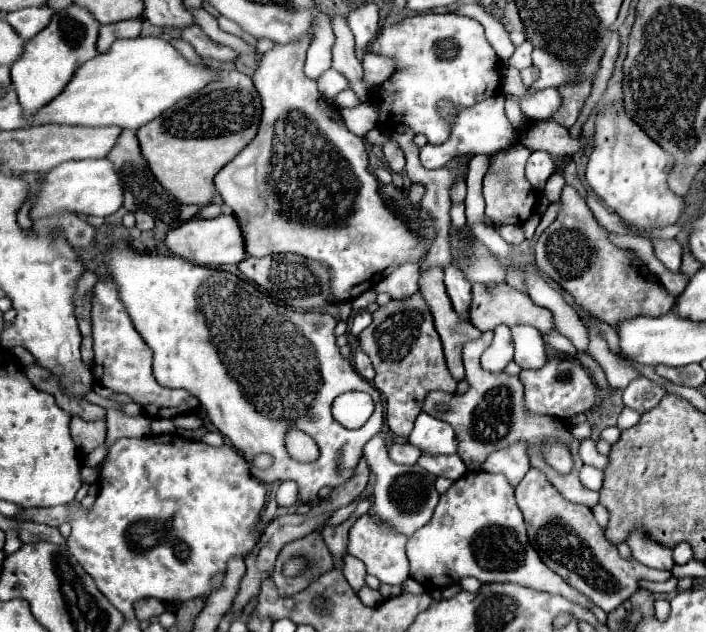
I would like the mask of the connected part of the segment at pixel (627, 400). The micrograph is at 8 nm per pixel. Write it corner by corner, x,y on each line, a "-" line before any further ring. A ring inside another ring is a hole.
637,378
633,380
625,392
623,392
623,404
629,408
635,408
639,412
647,412
657,406
657,402
665,396
667,392
653,380
649,378

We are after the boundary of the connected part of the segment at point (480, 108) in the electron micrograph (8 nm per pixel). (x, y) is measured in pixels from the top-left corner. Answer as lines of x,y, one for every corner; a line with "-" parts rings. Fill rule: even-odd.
497,94
493,98
487,98
487,100
481,100
475,106
459,108
459,110
456,110
449,101
439,101
438,112
450,122
451,135
445,144
437,144
437,146
425,144
419,153
421,165
433,170
433,168
443,168
449,160
453,160
455,156
461,156
461,154
485,154
485,156
491,156
491,154
495,154
499,150
509,148
517,140
517,132
511,126
511,122
507,120
503,106
505,106
505,98
501,94

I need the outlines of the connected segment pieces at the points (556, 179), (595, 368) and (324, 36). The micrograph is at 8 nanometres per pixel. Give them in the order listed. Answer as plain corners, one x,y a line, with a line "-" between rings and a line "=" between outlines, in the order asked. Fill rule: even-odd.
553,174
553,176
547,180
547,186
545,186
545,190
543,190
545,198
547,198
549,202
557,202
559,196
561,196
561,188
563,188
563,184
565,184
563,174
=
578,352
577,359
590,371
599,388
602,389
608,387
608,382
602,368
597,364
597,362
595,362
595,360
593,360
593,358
587,354
=
319,14
319,26
315,26
315,40
307,50
305,74
317,80
327,68
331,68
331,48
333,48
333,30
327,16

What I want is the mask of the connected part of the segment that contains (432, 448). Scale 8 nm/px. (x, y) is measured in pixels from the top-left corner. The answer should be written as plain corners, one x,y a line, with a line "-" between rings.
425,412
417,416
409,442
417,444
417,448
421,448
421,452
429,456
457,452
457,438
455,438
451,424
437,420

